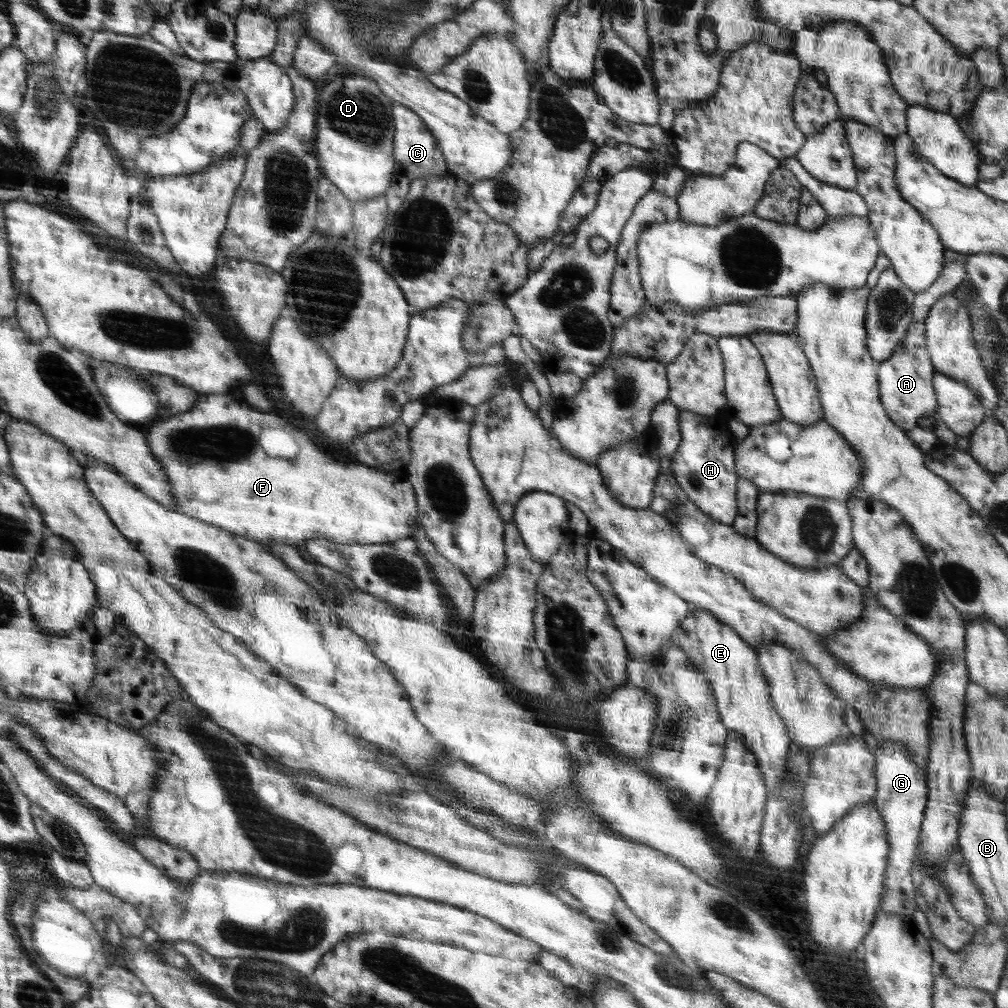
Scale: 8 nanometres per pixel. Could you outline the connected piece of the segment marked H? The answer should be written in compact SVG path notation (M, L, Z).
M680 409L683 441L673 454L670 469L680 474L685 494L692 494L692 501L704 514L723 523L732 523L738 514L737 481L734 441L729 422L724 415L708 417L690 410Z

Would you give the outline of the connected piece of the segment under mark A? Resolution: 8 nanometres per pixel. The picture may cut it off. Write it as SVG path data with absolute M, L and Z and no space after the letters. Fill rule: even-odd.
M912 321L906 336L898 342L890 358L879 362L880 402L888 410L888 416L904 431L918 427L920 418L930 417L939 406L932 379L936 369L927 351L927 335L924 322Z

